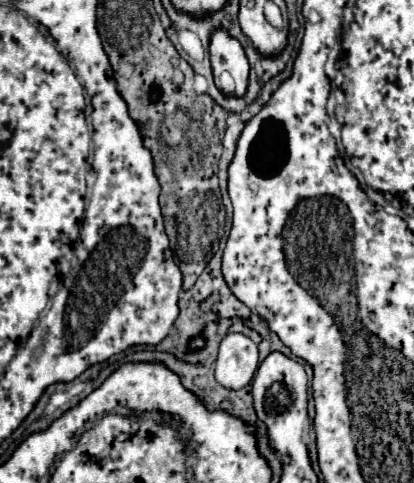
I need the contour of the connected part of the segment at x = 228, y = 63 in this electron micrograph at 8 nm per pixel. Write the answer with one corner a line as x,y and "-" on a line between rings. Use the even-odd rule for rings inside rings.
216,28
210,34
210,62
214,70
214,78
220,80
222,72
230,72
234,78
234,94
242,96
248,86
248,58
244,54
242,44
224,32
224,28

